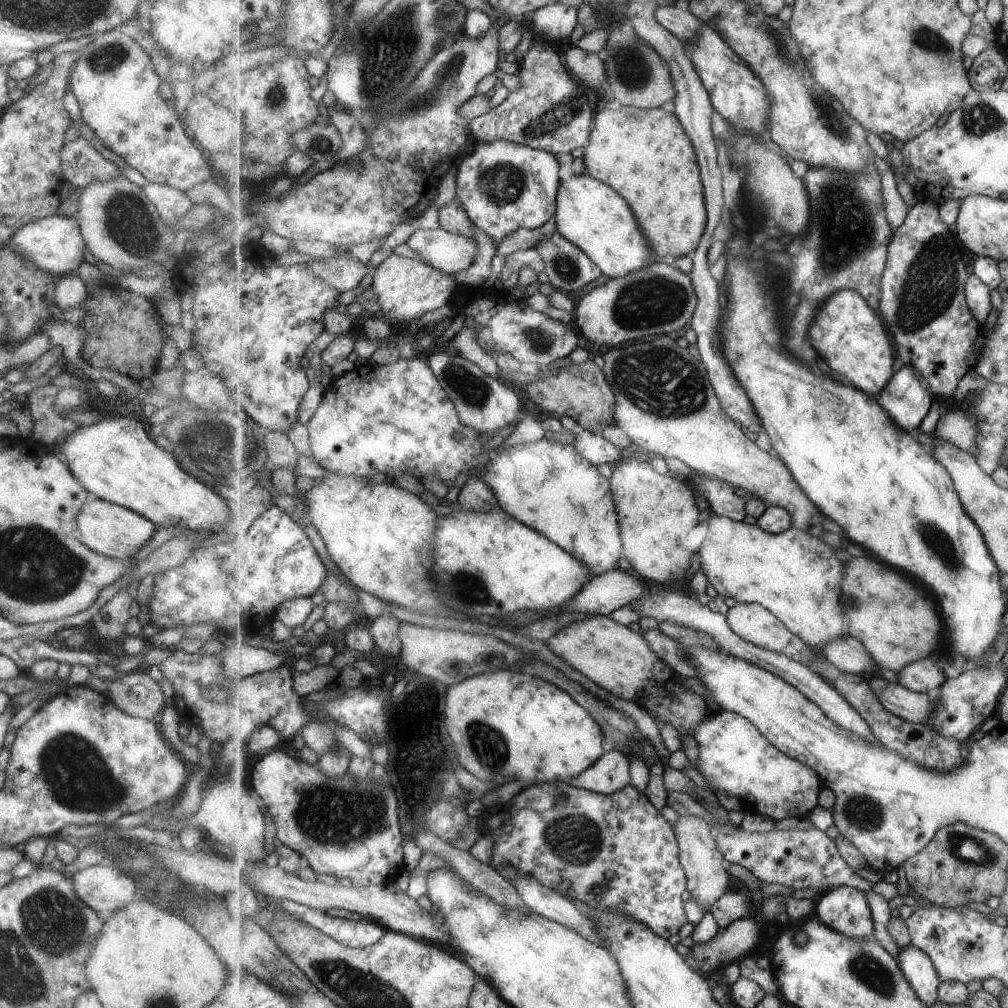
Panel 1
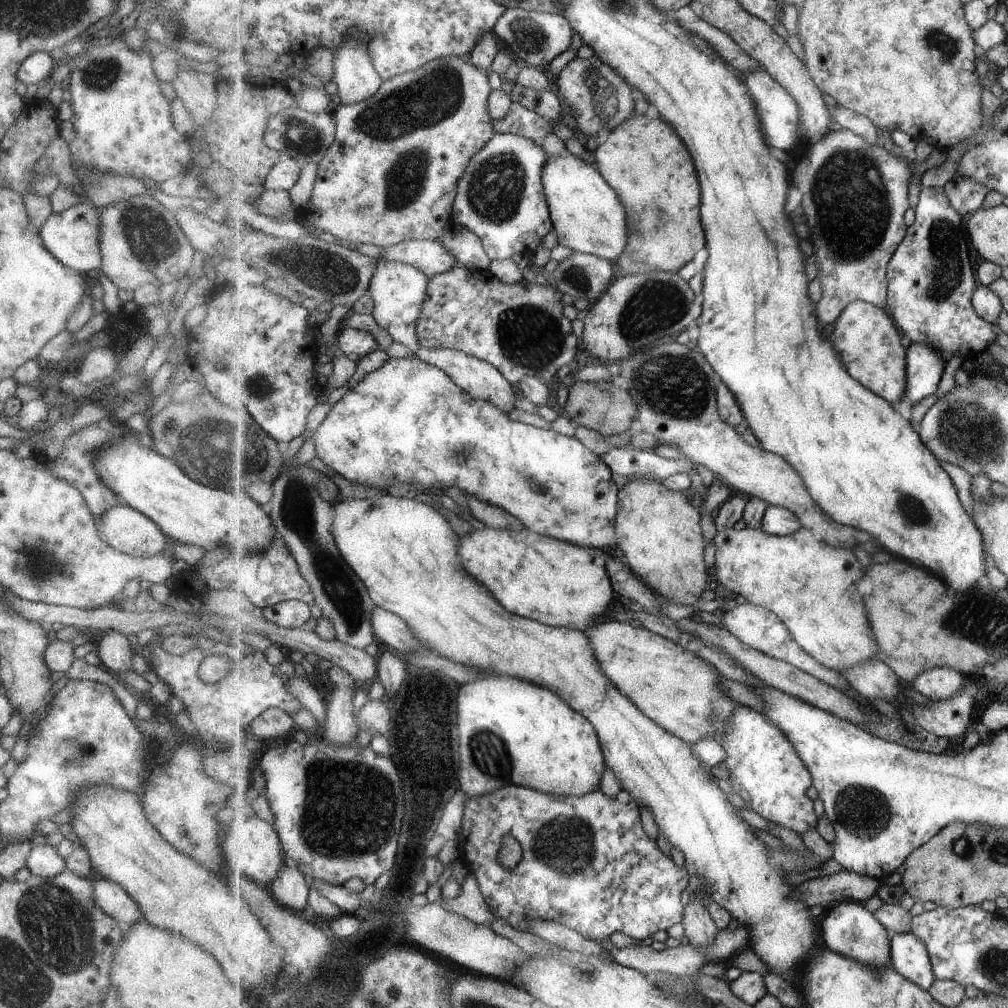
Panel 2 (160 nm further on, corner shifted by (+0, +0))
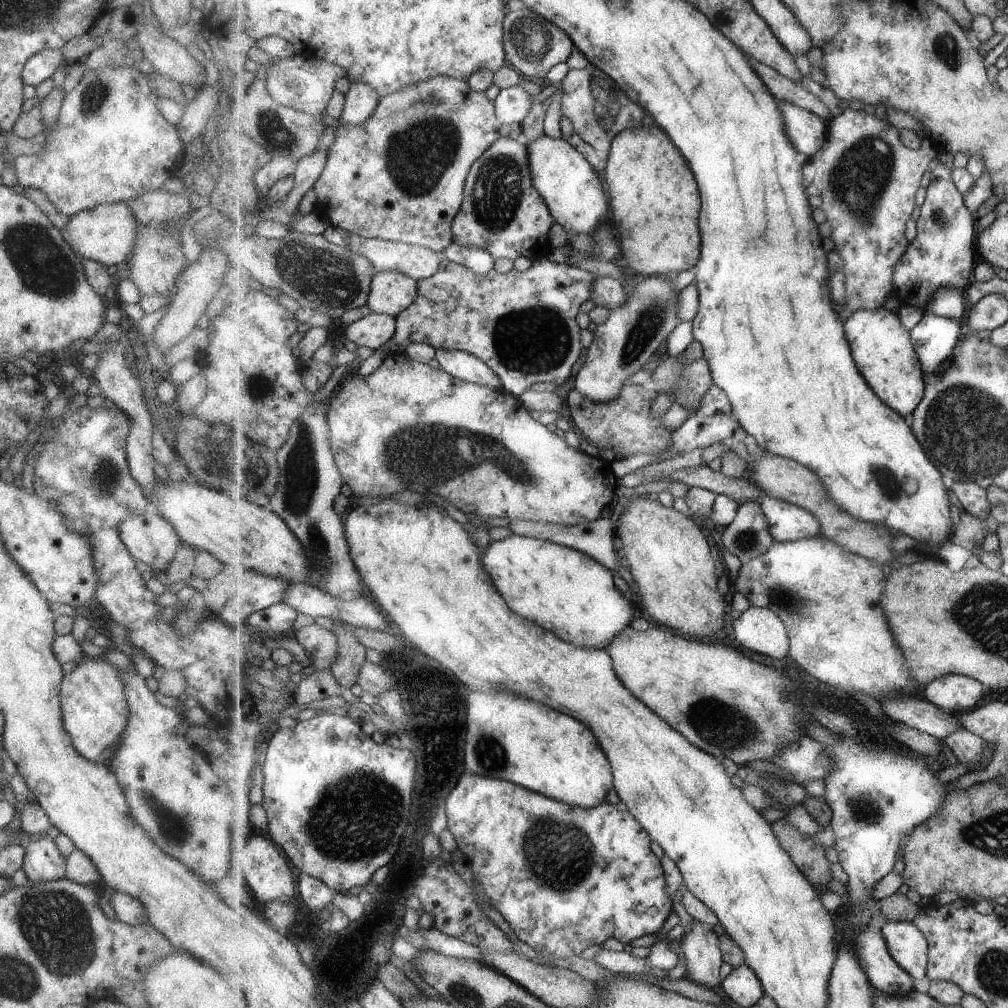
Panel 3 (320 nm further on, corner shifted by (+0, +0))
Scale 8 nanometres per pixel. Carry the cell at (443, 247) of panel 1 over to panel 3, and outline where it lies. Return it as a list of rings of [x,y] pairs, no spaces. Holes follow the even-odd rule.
[[[349,233],[345,247],[356,255],[368,258],[377,273],[400,272],[416,281],[433,276],[446,259],[443,253],[436,253],[419,245],[382,238],[365,238],[355,233]]]

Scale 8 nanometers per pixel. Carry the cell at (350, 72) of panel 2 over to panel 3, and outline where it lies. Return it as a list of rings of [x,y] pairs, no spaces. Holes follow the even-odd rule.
[[[350,82],[351,86],[345,94],[346,103],[344,104],[344,111],[339,124],[360,127],[375,114],[381,96],[368,84]]]

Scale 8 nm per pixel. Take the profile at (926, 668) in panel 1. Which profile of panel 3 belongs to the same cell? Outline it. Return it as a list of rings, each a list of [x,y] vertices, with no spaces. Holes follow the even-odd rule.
[[[943,676],[923,687],[925,698],[947,712],[966,713],[977,706],[992,687],[969,676]]]

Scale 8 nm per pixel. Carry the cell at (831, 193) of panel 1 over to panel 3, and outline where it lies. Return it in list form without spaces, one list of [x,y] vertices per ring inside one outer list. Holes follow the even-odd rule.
[[[847,108],[830,122],[828,145],[817,158],[805,164],[807,182],[813,182],[825,204],[825,212],[829,222],[833,224],[833,238],[837,242],[837,250],[843,256],[843,274],[847,293],[847,308],[851,311],[859,309],[875,310],[888,305],[894,291],[894,274],[898,262],[907,252],[910,242],[905,238],[907,222],[917,208],[917,190],[921,188],[921,180],[925,178],[930,164],[936,156],[933,150],[933,139],[923,139],[922,147],[916,151],[907,148],[901,142],[899,128],[889,123],[885,117],[876,116],[868,109],[851,110]]]

